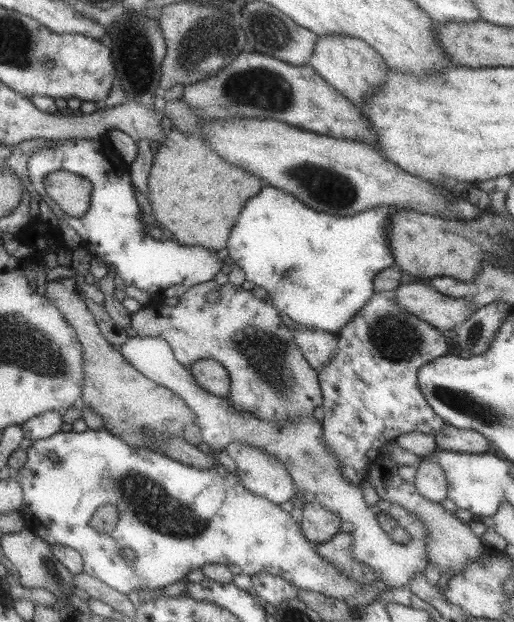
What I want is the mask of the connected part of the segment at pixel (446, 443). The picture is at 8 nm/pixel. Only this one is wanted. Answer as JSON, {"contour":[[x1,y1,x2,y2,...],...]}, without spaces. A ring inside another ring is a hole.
{"contour":[[451,425,435,433,434,442,437,449,462,453,484,453,489,448,487,438,471,429,458,429]]}

